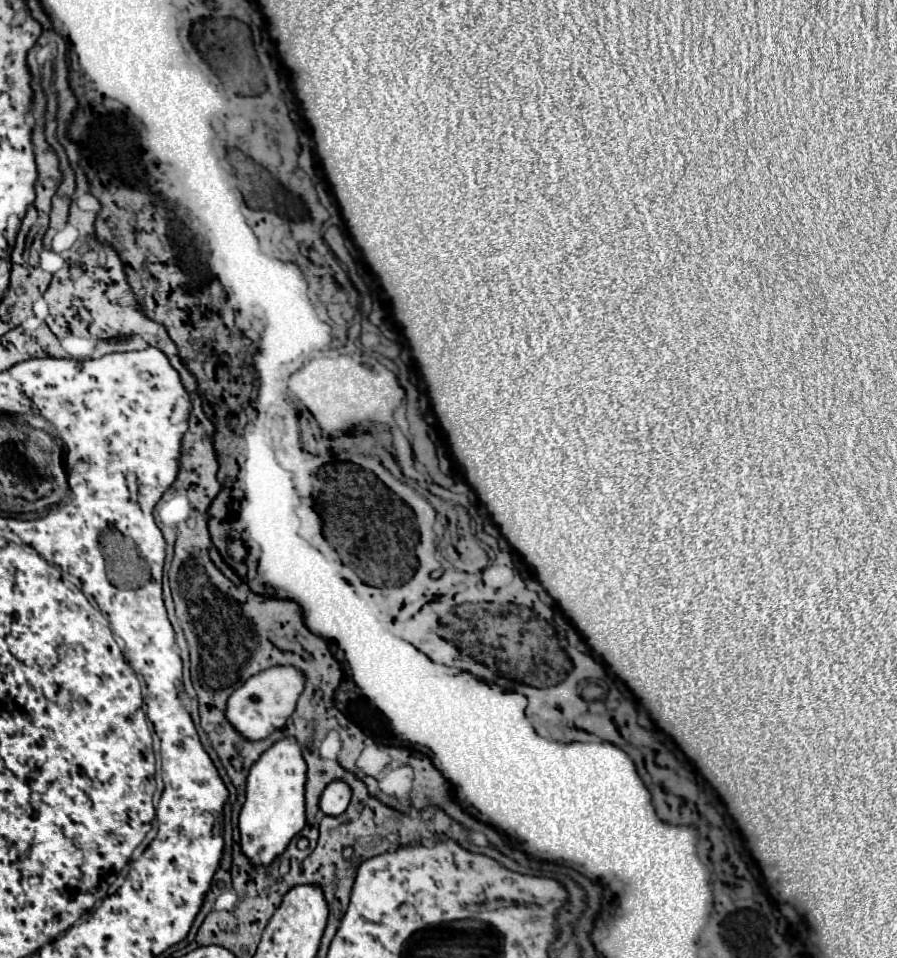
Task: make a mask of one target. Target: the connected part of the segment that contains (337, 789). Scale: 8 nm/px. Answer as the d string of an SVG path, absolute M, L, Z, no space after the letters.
M331 782L321 794L319 808L327 816L339 816L345 812L349 798L351 798L351 790L345 782Z

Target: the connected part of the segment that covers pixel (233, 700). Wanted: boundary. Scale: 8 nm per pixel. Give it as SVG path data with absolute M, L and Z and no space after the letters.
M275 666L269 670L263 670L261 674L255 674L245 682L245 686L237 688L227 702L225 716L229 724L247 740L261 740L267 738L273 730L283 728L287 718L293 714L299 694L303 692L305 676L291 666Z

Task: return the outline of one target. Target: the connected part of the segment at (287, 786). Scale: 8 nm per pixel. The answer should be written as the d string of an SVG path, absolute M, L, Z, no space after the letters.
M283 738L275 742L251 766L247 776L247 800L239 816L241 852L253 866L269 866L285 852L291 838L305 826L305 772L307 764L301 756L301 746L295 740Z

